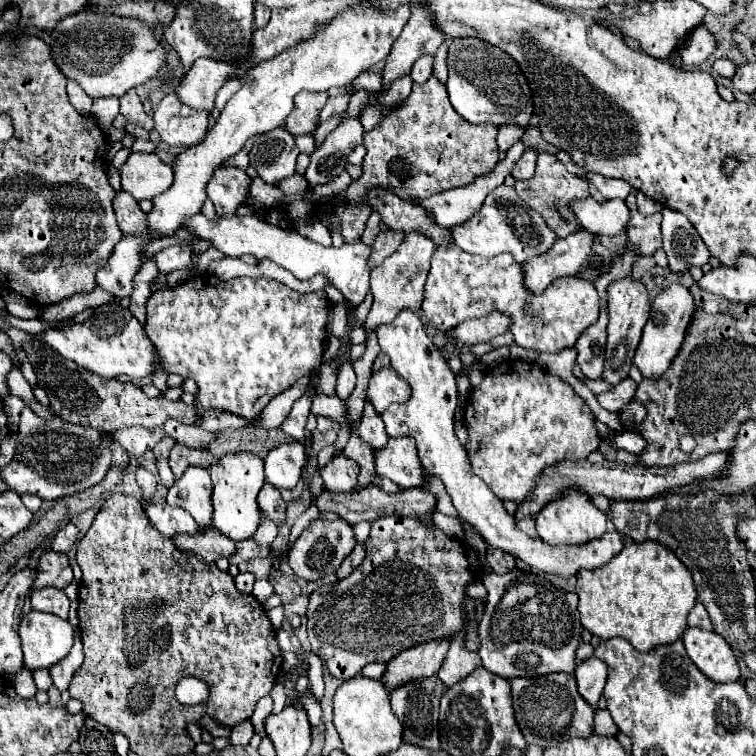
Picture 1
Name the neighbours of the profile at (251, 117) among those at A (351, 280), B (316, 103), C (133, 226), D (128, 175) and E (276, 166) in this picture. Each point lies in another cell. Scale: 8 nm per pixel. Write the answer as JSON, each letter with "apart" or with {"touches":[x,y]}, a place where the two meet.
{"A":{"touches":[190,217]},"B":{"touches":[293,101]},"C":{"touches":[148,225]},"D":{"touches":[170,185]},"E":{"touches":[269,130]}}

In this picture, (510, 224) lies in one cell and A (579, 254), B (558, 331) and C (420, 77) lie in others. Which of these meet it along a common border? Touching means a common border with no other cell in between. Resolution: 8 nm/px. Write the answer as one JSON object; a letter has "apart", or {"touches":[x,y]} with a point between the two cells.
{"A":{"touches":[541,254]},"B":{"touches":[488,257]},"C":"apart"}

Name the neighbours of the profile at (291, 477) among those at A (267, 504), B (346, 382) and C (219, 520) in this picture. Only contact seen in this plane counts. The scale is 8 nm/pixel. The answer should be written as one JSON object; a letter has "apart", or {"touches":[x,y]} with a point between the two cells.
{"A":{"touches":[272,485]},"B":"apart","C":{"touches":[263,470]}}

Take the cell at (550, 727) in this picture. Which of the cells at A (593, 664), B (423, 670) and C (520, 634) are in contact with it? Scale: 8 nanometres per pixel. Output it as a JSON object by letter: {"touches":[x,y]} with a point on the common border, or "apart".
{"A":{"touches":[579,694]},"B":"apart","C":{"touches":[540,674]}}

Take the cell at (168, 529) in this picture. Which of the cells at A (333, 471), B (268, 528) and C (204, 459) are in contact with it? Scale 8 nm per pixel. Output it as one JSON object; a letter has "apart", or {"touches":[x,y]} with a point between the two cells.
{"A":"apart","B":"apart","C":"apart"}

